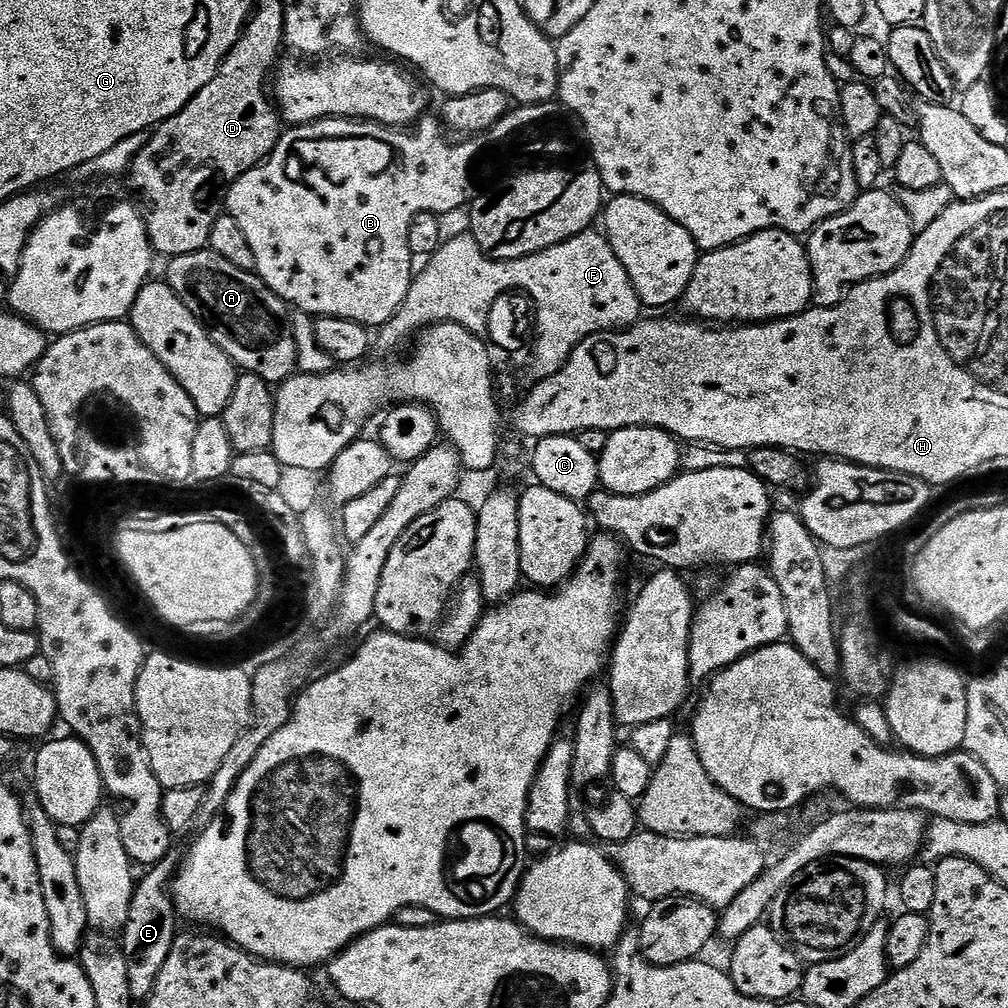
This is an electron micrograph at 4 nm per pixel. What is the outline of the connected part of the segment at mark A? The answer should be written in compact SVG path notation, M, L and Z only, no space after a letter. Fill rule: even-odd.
M211 250L174 256L167 264L168 287L172 288L176 297L196 315L196 319L208 331L209 338L232 359L237 369L261 376L267 384L273 386L279 386L292 377L297 366L290 306L282 297L274 294L274 290L270 290L255 272L238 270L238 266L226 262L222 254Z

